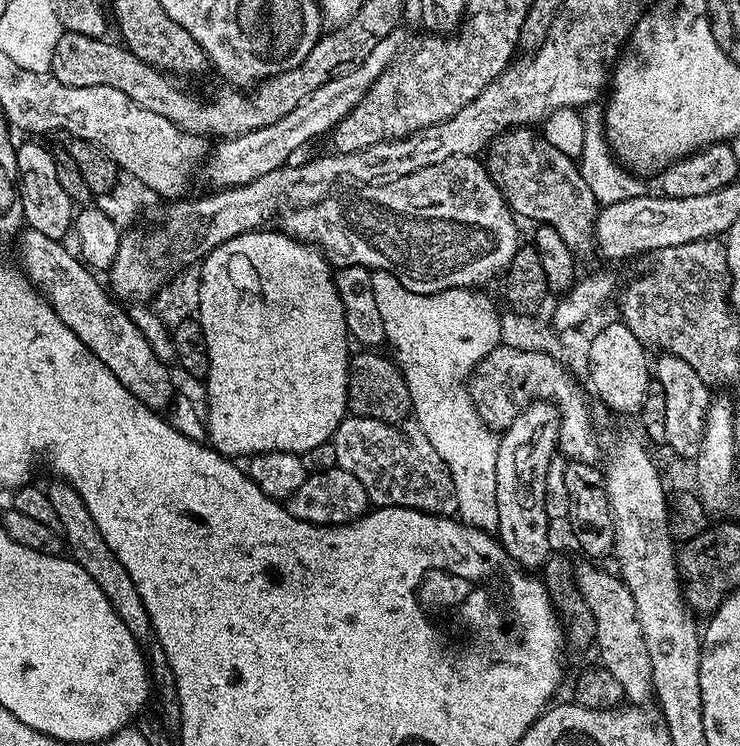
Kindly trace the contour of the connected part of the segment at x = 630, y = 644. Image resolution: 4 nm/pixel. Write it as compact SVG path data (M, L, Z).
M596 562L584 563L588 564L576 564L576 581L582 598L586 598L586 604L590 606L596 619L594 648L595 651L600 651L599 663L606 670L610 670L610 674L614 674L629 705L647 705L647 700L651 701L654 696L650 674L650 664L654 659L646 648L634 597L615 571L607 572L600 568L604 566Z

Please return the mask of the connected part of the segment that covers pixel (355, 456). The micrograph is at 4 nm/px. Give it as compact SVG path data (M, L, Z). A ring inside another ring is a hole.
M347 415L338 426L334 443L338 462L336 467L354 474L362 486L366 486L369 501L378 508L413 508L419 512L429 512L431 516L455 517L458 513L458 494L452 481L450 470L442 458L438 458L438 450L430 446L430 438L419 426L401 426L378 422L374 418Z

